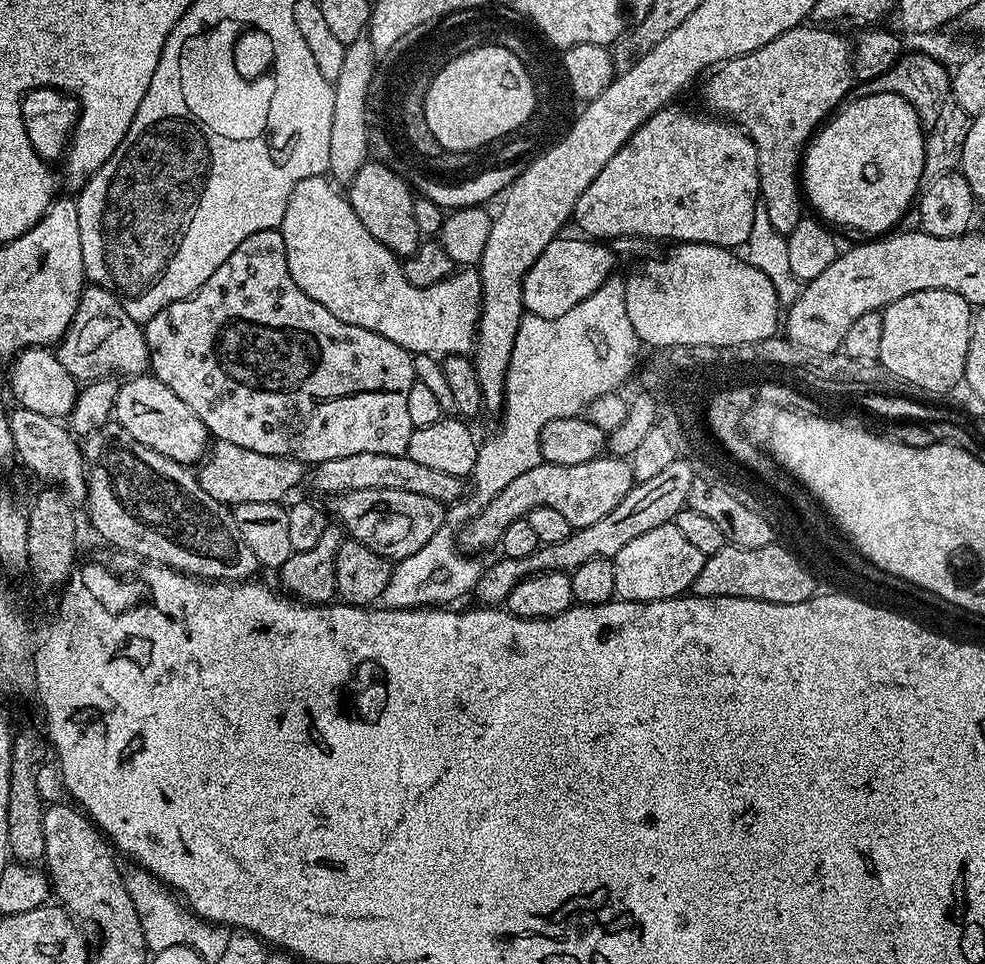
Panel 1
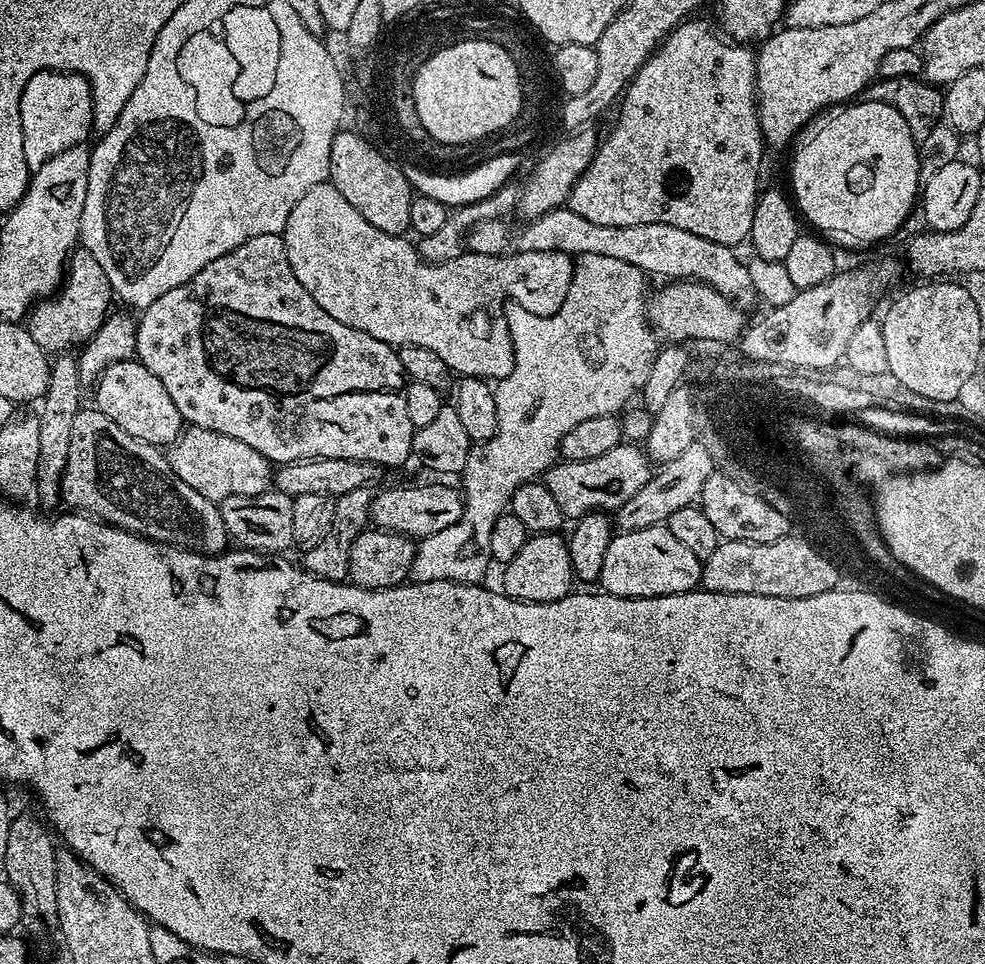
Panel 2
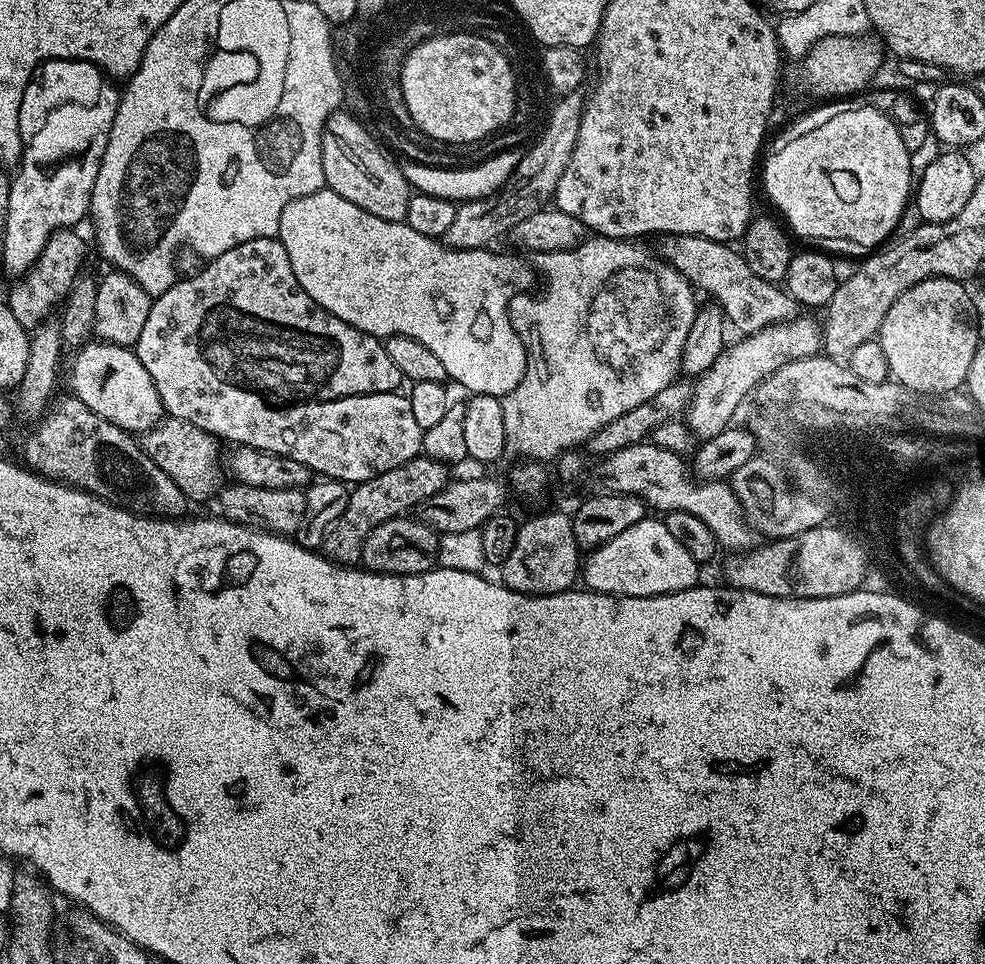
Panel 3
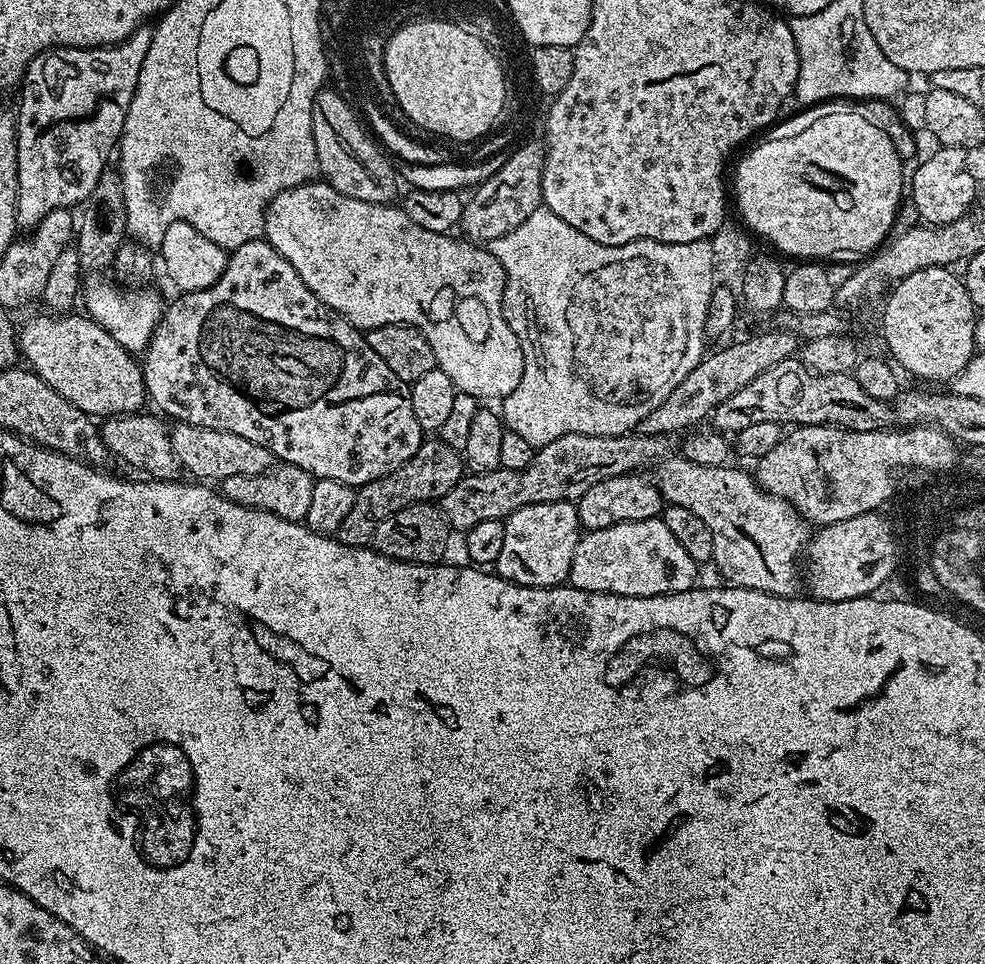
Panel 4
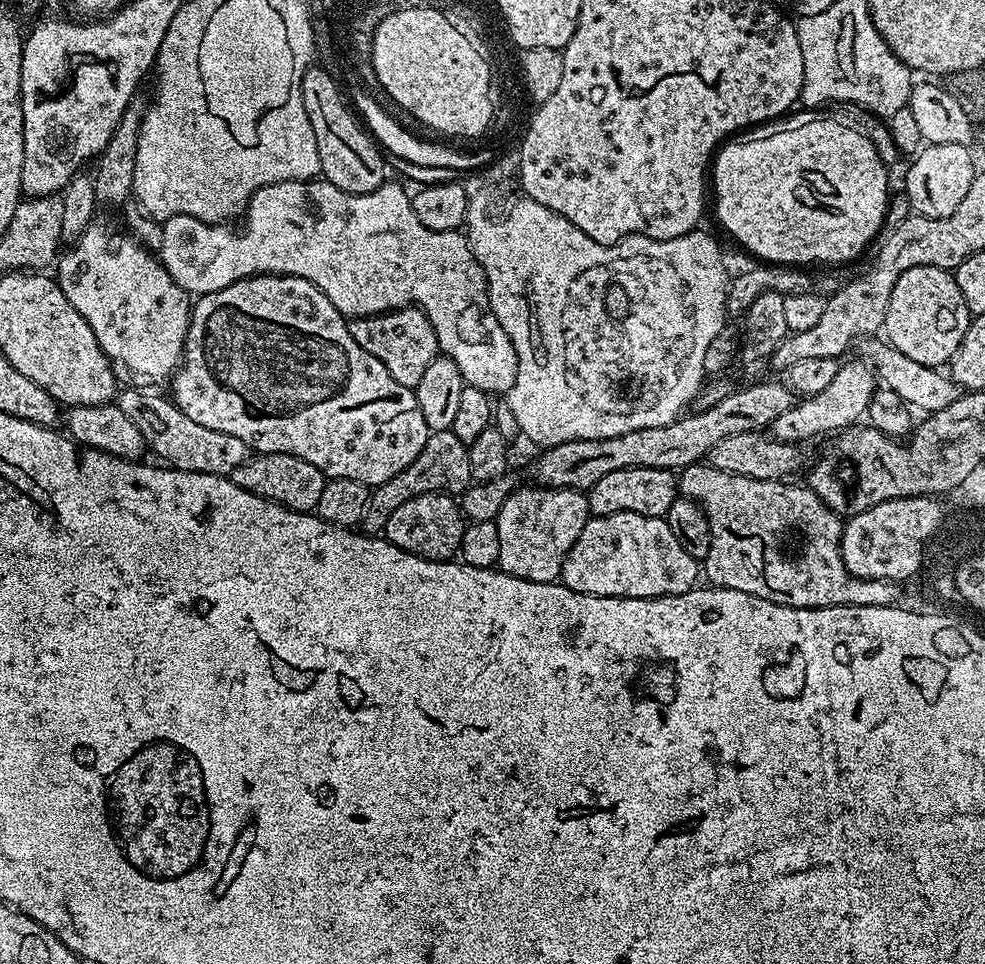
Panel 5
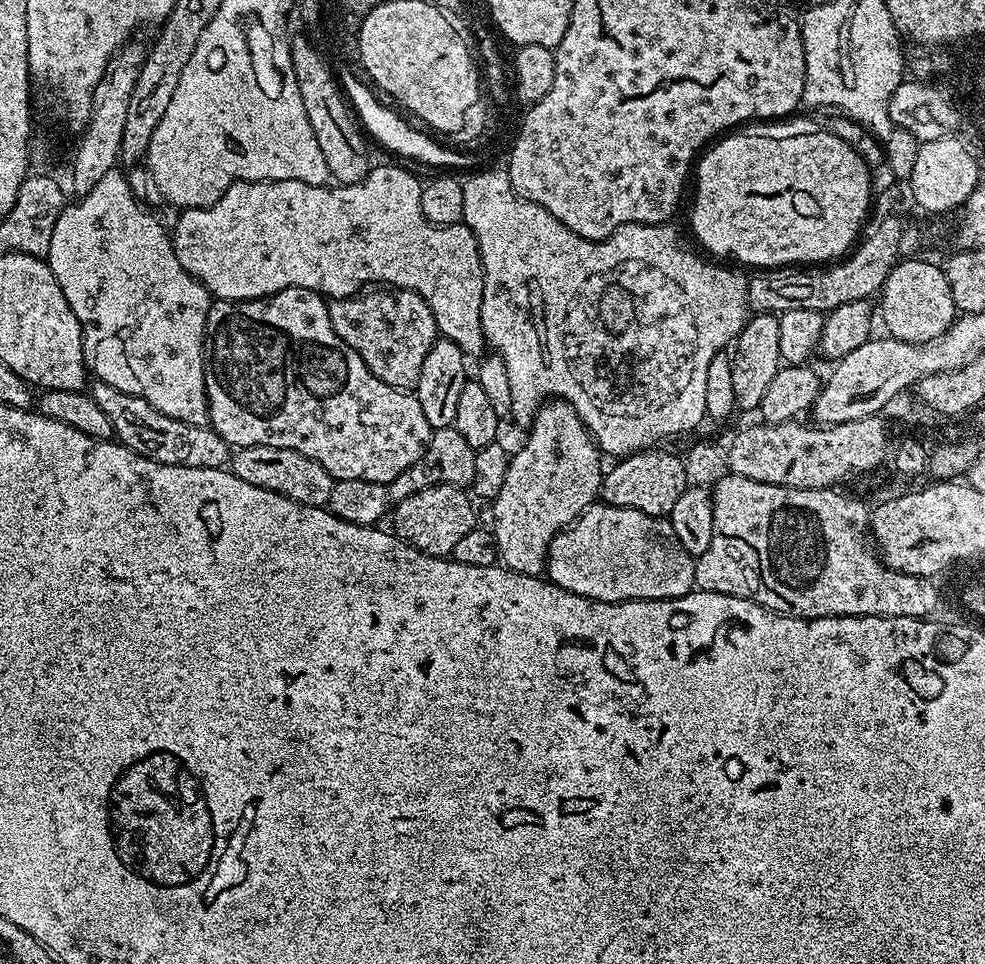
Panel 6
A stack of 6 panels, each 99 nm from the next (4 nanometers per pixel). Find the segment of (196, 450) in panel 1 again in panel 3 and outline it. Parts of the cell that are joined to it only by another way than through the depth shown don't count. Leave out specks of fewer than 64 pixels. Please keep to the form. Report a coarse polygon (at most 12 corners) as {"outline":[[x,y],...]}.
{"outline":[[88,342],[66,380],[98,418],[143,434],[164,403],[131,347]]}

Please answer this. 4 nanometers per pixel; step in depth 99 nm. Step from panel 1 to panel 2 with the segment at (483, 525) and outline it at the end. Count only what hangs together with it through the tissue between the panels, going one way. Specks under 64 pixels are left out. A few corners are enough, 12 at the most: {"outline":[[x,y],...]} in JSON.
{"outline":[[639,443],[553,464],[565,517],[620,508],[654,468]]}

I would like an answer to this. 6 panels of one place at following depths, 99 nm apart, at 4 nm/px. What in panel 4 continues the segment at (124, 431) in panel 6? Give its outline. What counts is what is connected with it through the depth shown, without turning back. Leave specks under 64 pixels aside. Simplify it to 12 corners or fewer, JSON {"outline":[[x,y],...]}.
{"outline":[[171,425],[181,469],[200,482],[274,467],[266,446],[226,430]]}

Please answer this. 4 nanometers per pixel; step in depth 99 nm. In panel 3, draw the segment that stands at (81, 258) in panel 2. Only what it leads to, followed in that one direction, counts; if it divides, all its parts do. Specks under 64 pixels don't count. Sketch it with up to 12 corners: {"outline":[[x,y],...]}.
{"outline":[[60,228],[8,292],[26,329],[49,319],[84,267],[88,248]]}

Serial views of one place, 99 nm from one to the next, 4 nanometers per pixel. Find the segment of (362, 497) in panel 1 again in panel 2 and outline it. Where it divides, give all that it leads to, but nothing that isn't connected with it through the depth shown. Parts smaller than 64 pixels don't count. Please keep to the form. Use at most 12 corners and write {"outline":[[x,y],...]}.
{"outline":[[416,484],[372,498],[371,523],[423,538],[464,513],[459,487]]}

